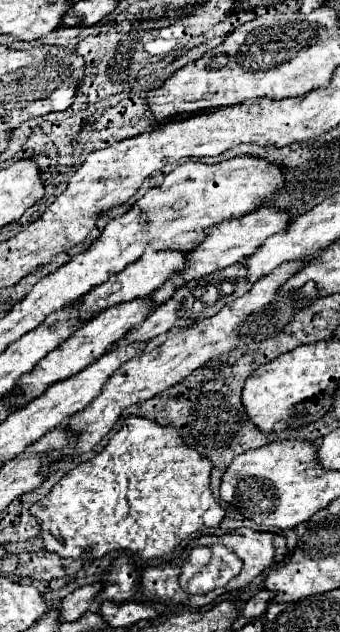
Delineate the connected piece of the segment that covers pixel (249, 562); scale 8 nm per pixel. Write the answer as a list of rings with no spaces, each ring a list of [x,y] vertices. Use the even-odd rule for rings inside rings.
[[[236,529],[228,535],[224,535],[224,545],[230,547],[242,561],[244,567],[238,575],[238,579],[232,579],[224,589],[214,591],[212,595],[200,595],[198,597],[198,607],[204,607],[212,603],[222,593],[228,591],[238,591],[244,589],[256,575],[260,575],[264,569],[276,563],[276,547],[274,547],[274,537],[276,533],[266,533],[266,531],[254,531],[254,529]]]

